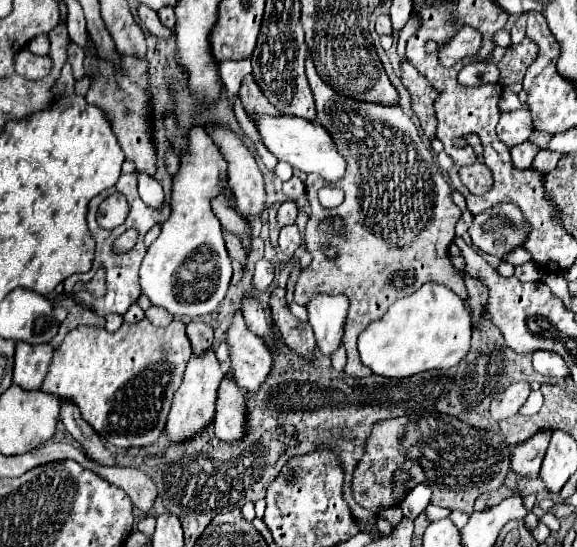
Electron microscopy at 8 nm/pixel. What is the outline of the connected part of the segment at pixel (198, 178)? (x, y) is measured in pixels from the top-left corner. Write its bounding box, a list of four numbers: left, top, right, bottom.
[140,123,232,317]

